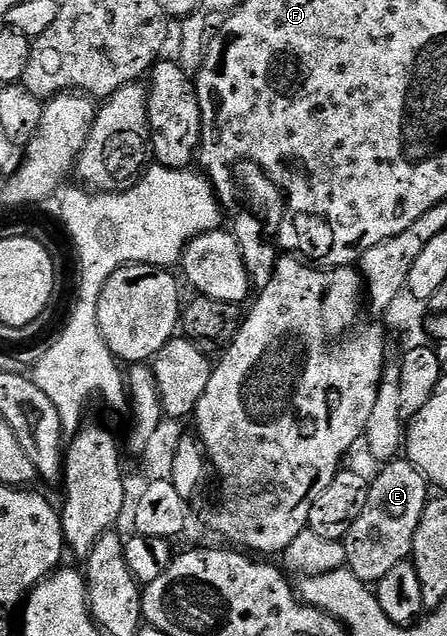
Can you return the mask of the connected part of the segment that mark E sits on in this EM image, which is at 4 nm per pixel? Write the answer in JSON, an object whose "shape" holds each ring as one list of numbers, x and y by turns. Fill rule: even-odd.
{"shape":[[392,460,380,470,383,471,375,479,373,477,370,479,365,508,361,508,361,516,357,516,357,520,353,520,353,524,347,527,345,537,342,539,344,550,347,553,346,568,358,576,362,582,368,584,377,583,379,578,385,576,399,561,410,559,417,524,421,524,421,516,429,501,429,493,427,494,429,483,411,461]]}

